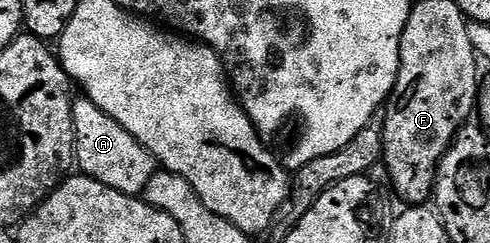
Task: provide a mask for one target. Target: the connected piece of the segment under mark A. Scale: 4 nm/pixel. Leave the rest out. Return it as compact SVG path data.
M74 98L73 120L77 142L76 170L88 179L99 181L107 189L134 197L144 196L147 185L159 170L153 154L143 149L143 145L139 145L139 141L135 141L135 137L131 137L123 125L119 125L119 121L107 117L107 113L103 113L103 109L99 109L99 105L89 99Z

